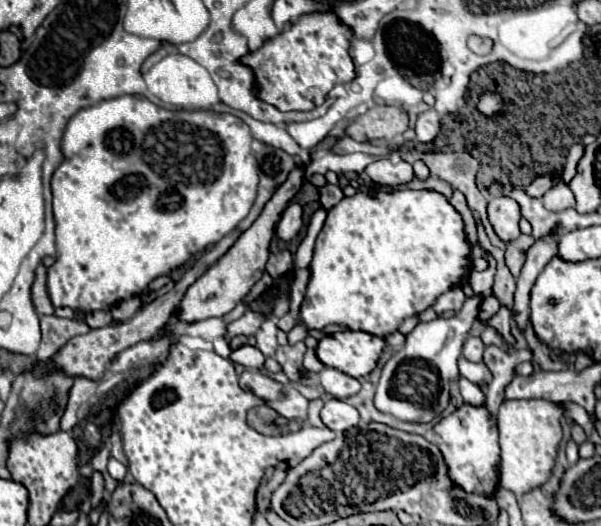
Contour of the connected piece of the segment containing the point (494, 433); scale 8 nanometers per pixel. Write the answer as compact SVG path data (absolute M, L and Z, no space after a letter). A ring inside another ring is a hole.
M462 404L450 416L434 424L434 434L440 438L440 452L448 468L448 478L454 486L460 486L466 492L478 492L480 496L494 498L500 484L500 448L498 448L498 426L486 404L472 406Z

